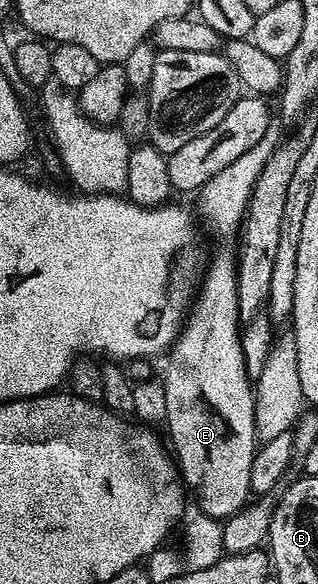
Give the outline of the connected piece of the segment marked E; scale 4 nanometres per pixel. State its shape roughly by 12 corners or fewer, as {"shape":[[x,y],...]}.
{"shape":[[212,256],[167,355],[168,442],[222,521],[259,446],[234,256]]}

